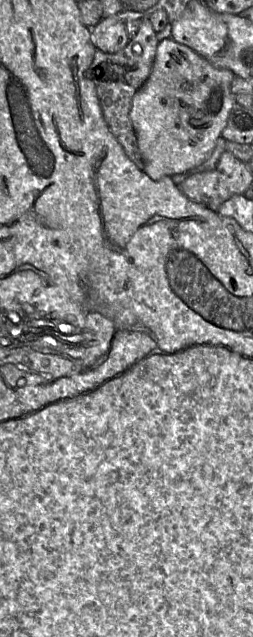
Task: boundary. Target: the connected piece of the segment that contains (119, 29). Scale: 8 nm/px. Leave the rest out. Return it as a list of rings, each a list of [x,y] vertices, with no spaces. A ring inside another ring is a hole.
[[[104,17],[91,28],[91,38],[96,49],[105,53],[119,52],[130,40],[125,22],[113,17]]]

